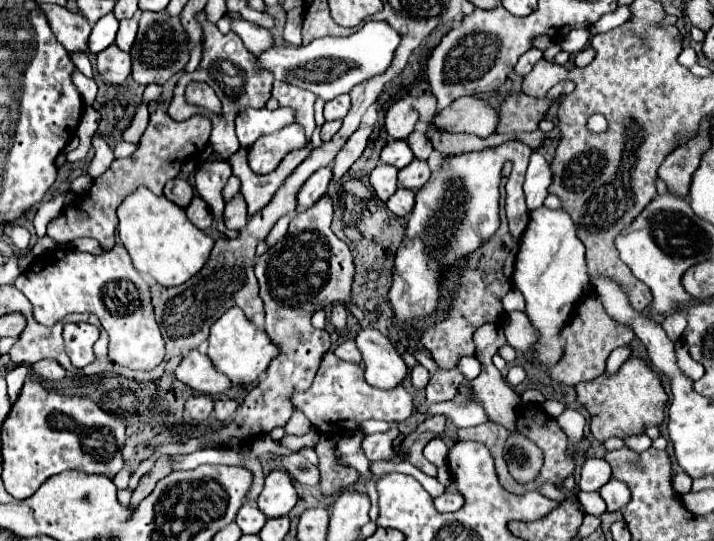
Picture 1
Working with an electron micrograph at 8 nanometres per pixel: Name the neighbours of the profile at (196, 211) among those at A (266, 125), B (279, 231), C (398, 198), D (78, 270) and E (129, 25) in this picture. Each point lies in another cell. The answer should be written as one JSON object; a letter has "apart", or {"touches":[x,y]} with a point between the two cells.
{"A":"apart","B":"apart","C":"apart","D":"apart","E":"apart"}

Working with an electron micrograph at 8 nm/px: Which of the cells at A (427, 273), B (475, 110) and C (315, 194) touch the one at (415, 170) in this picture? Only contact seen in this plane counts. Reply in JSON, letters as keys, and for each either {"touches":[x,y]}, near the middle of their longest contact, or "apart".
{"A":{"touches":[424,183]},"B":"apart","C":"apart"}

